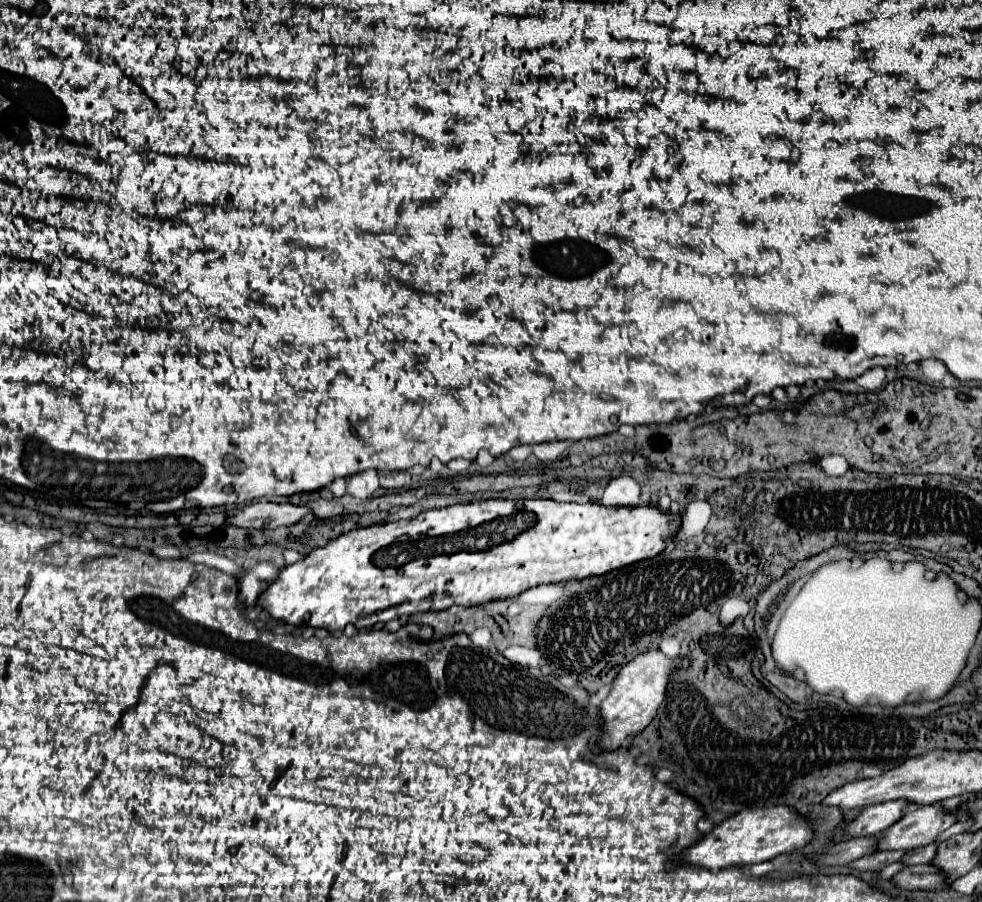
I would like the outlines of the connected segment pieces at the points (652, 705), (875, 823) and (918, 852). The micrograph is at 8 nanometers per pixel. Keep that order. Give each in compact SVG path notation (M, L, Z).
M659 649L645 651L637 655L633 661L629 661L615 677L609 697L601 703L601 715L605 719L605 733L599 739L599 749L621 747L629 735L637 735L639 731L643 731L657 715L657 709L661 707L665 699L671 675L685 667L689 667L689 657L667 659L667 655L661 653Z
M893 799L865 807L865 811L847 827L847 833L853 837L883 833L887 827L891 827L903 817L903 809L909 805L911 803L907 799Z
M925 845L923 849L913 849L911 853L907 853L903 857L903 863L907 865L919 865L919 863L929 863L935 859L935 853L937 853L937 845Z

